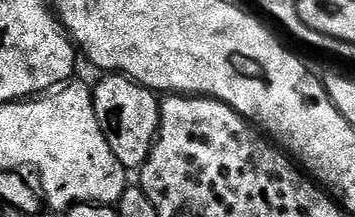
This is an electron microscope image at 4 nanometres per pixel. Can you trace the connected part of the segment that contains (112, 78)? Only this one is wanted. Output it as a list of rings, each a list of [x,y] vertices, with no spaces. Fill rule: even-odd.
[[[106,75],[103,81],[93,86],[94,110],[100,123],[100,131],[104,131],[104,139],[108,139],[108,147],[112,147],[112,155],[120,159],[127,171],[141,170],[142,164],[158,138],[158,106],[159,98],[151,90],[145,89],[137,81],[131,81],[121,75]]]

